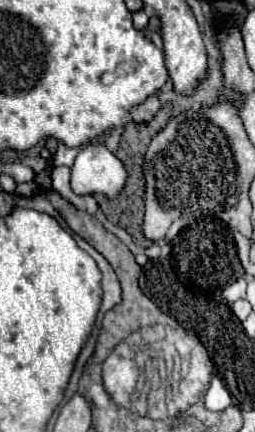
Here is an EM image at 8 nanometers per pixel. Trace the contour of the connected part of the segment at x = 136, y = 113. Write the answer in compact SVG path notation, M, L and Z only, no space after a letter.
M151 96L151 98L147 98L147 102L135 106L135 110L131 110L131 114L133 114L133 120L135 120L137 124L139 124L139 122L149 122L149 120L153 120L153 116L159 112L159 108L161 108L159 98L157 98L157 96Z

